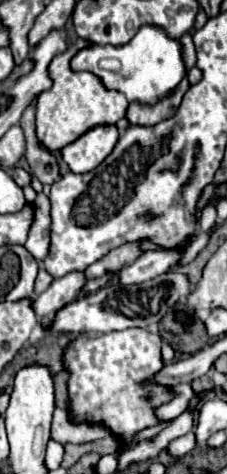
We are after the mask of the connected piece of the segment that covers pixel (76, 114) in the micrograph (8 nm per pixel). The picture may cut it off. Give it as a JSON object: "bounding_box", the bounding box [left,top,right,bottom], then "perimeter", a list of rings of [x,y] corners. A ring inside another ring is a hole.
{"bounding_box":[36,39,128,151],"perimeter":[[[78,39],[76,45],[56,55],[48,65],[52,87],[48,91],[42,91],[36,99],[36,135],[38,135],[38,141],[48,151],[60,151],[68,143],[76,141],[88,129],[96,125],[114,125],[118,119],[126,115],[128,101],[124,99],[124,95],[104,89],[102,81],[92,73],[74,73],[70,69],[70,57],[86,45],[88,41]]]}

